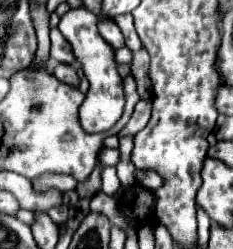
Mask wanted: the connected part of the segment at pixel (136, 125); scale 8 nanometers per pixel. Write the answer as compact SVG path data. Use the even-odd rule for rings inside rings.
M150 99L138 101L136 107L134 107L134 113L132 113L132 117L128 121L128 125L120 131L120 135L136 135L140 129L144 129L148 119L150 119L150 107L152 107Z

